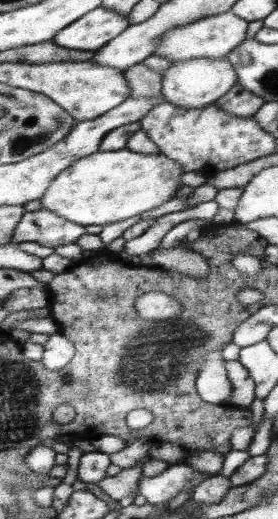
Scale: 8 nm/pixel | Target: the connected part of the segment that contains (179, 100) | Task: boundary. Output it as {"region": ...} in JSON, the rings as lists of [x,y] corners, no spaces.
{"region":[[[199,57],[191,60],[177,61],[163,74],[163,94],[166,101],[185,108],[203,108],[216,104],[234,85],[239,83],[239,77],[226,57]]]}

